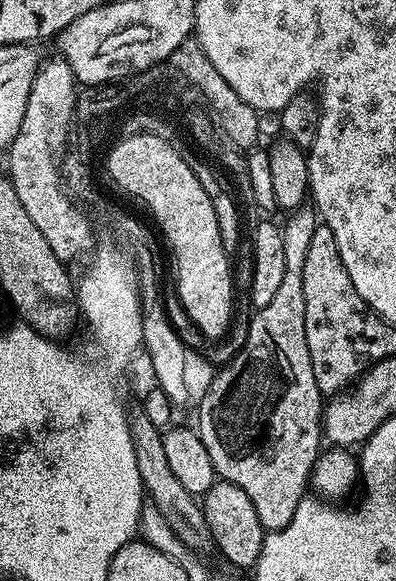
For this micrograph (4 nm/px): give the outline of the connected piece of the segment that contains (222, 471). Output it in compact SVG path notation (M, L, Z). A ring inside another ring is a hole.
M305 209L292 211L281 226L283 253L287 261L275 297L260 307L257 315L249 318L249 331L243 348L226 366L214 373L217 375L210 380L197 406L195 429L201 435L203 448L207 448L207 456L211 456L214 475L247 492L251 504L255 504L259 524L263 524L266 532L282 530L291 524L295 508L299 508L301 499L306 497L313 466L323 446L323 395L319 384L315 384L311 352L307 352L307 304L303 296L303 264L307 261L307 248L315 237L319 215L316 209Z

